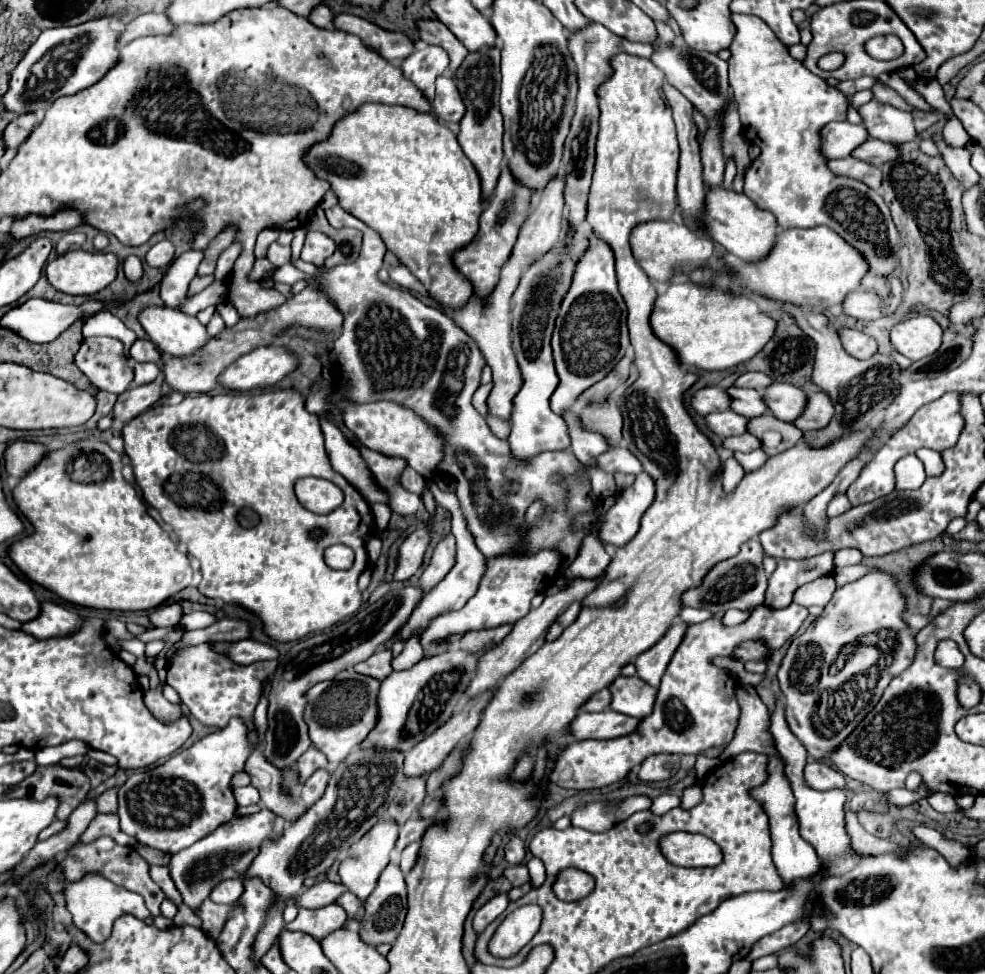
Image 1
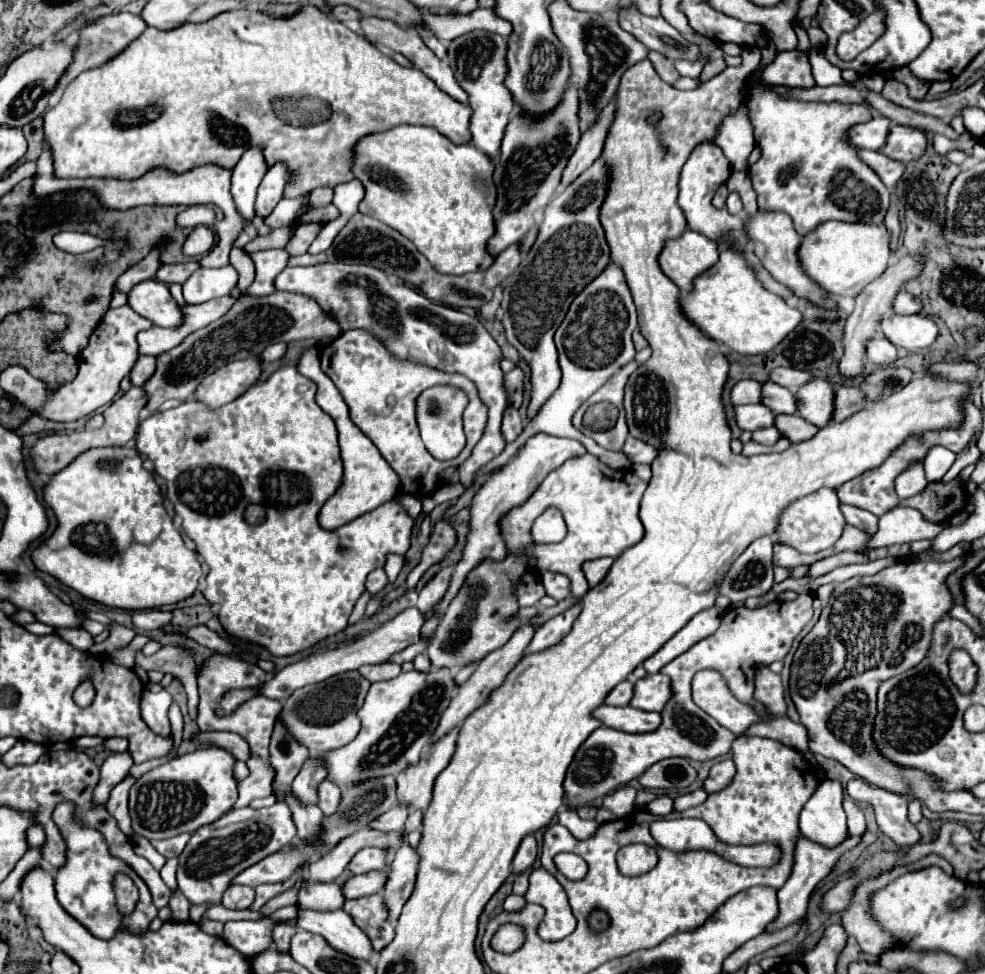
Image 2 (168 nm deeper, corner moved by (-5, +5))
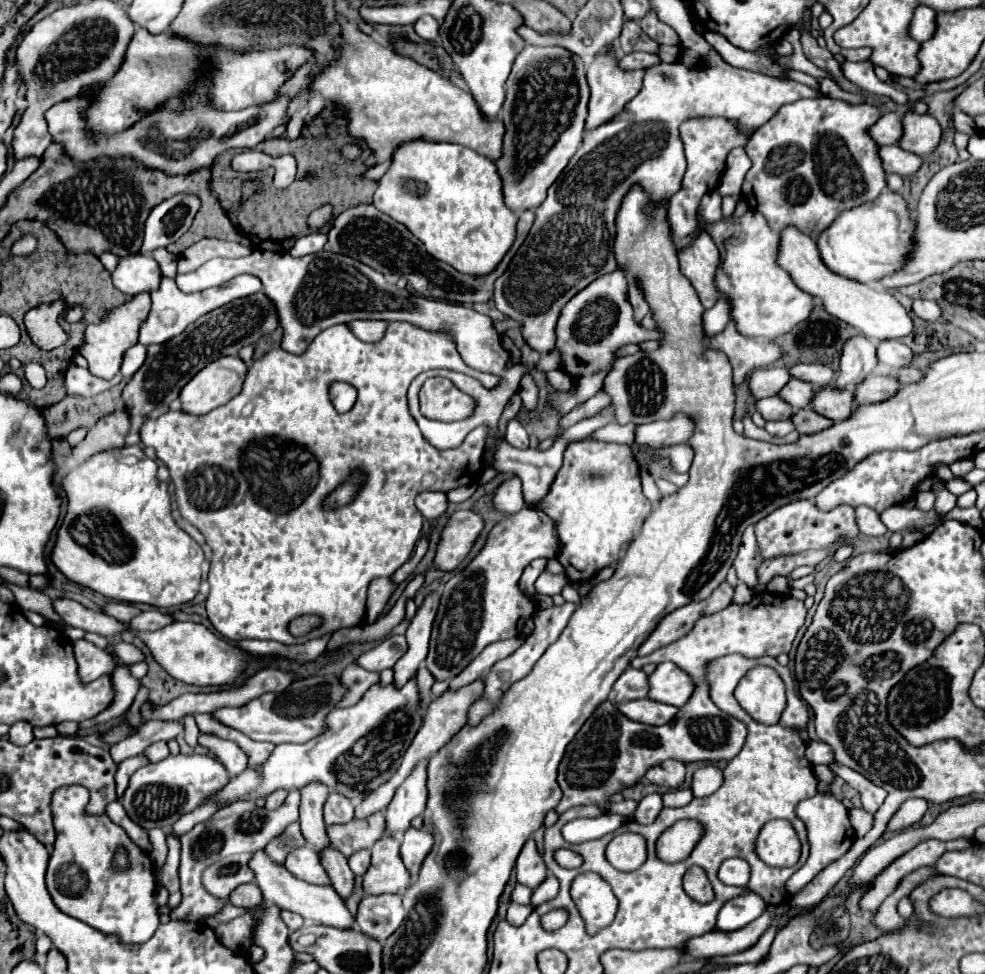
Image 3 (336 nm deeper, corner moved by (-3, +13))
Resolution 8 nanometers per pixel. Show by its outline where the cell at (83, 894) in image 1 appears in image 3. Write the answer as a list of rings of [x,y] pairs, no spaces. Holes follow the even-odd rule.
[[[61,786],[51,796],[57,840],[47,866],[47,890],[61,912],[75,916],[103,934],[117,934],[123,942],[145,942],[159,926],[159,910],[153,898],[153,862],[131,842],[131,838],[127,838],[125,830],[115,826],[105,814],[87,814],[87,802],[89,790],[83,786]],[[119,844],[127,848],[131,862],[131,868],[123,874],[111,870],[111,860]]]

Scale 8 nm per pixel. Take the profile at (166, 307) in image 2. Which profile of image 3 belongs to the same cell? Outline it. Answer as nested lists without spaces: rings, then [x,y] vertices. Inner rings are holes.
[[[131,254],[127,258],[119,258],[119,266],[111,274],[115,288],[119,288],[127,296],[139,296],[143,292],[151,294],[161,284],[161,270],[153,256]]]

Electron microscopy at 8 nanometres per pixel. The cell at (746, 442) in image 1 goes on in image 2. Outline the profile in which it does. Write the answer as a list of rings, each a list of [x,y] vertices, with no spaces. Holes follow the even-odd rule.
[[[775,426],[761,428],[761,430],[755,430],[753,432],[753,440],[761,442],[761,444],[775,444],[779,438],[781,438],[781,432],[777,432]]]

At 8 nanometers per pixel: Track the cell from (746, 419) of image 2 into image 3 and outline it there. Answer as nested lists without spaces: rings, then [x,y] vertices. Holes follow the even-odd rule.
[[[771,396],[771,398],[763,398],[757,400],[755,404],[757,412],[765,418],[765,420],[789,420],[793,410],[787,402],[783,402],[779,396]]]

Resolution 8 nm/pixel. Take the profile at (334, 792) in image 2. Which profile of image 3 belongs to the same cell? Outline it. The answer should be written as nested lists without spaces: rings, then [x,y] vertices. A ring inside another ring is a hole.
[[[331,792],[327,802],[325,802],[325,824],[327,826],[331,826],[331,824],[345,824],[351,818],[353,818],[351,802],[345,796]]]

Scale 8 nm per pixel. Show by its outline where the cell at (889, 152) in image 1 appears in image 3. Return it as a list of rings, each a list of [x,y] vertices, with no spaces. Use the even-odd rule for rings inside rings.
[[[909,108],[903,114],[903,136],[899,146],[917,156],[927,156],[941,140],[941,126],[929,114],[917,114]]]

